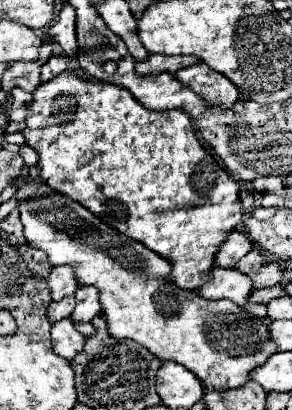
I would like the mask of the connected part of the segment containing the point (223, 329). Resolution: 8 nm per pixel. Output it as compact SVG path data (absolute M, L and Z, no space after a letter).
M24 179L20 183L16 199L18 199L22 225L24 225L26 243L46 251L52 265L66 265L66 263L74 265L76 279L80 281L80 285L98 287L102 313L106 315L108 333L112 337L134 339L136 343L144 345L162 361L170 359L170 361L184 365L202 381L202 385L208 391L242 387L250 379L248 373L256 365L262 365L276 351L272 341L268 341L268 327L262 323L262 319L248 317L248 313L244 313L240 305L228 299L208 301L196 295L194 291L176 287L170 281L172 265L168 259L150 251L146 245L136 243L134 239L128 239L120 231L100 221L100 217L94 217L94 213L90 213L86 207L82 207L74 199L68 199L56 193L54 189L44 185L40 179L36 181Z

